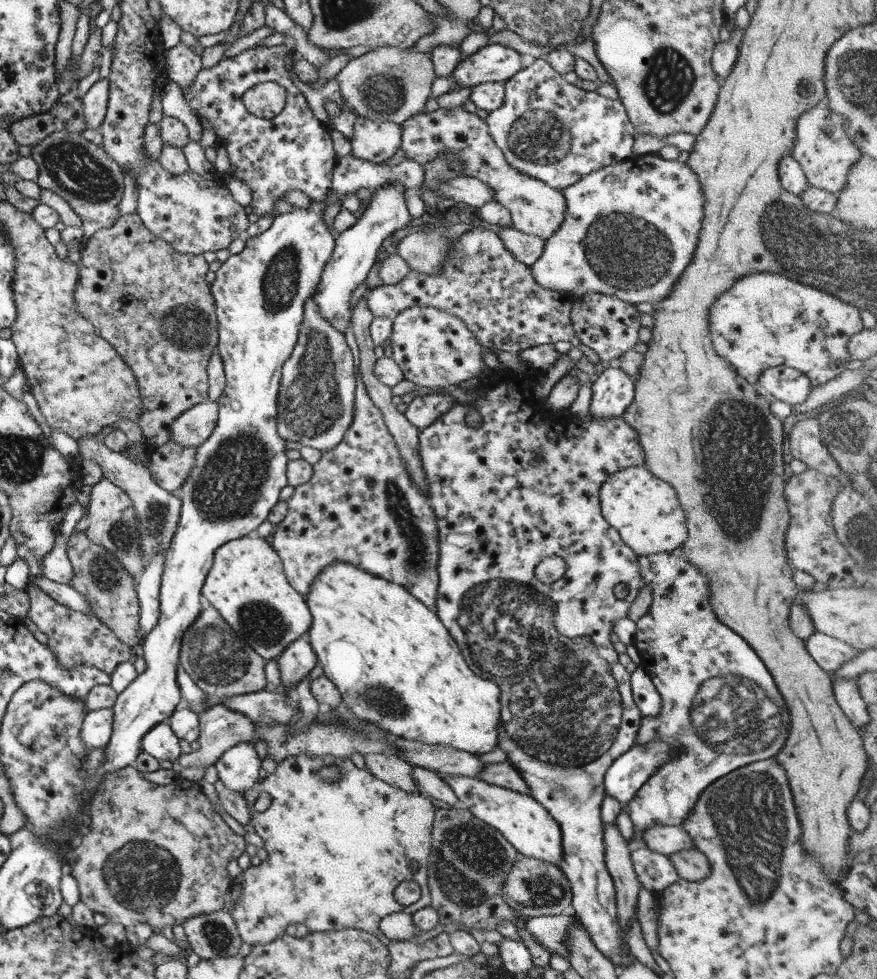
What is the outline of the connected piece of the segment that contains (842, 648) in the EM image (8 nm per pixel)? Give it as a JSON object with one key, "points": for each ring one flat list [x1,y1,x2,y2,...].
{"points":[[814,631,804,640,804,647,815,664,818,664,819,668,822,668,826,673,835,671,859,651,819,631]]}

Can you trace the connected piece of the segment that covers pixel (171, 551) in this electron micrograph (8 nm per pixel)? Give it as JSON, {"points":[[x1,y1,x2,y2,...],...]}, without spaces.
{"points":[[324,202,311,203,309,209,296,208,292,212,275,215,267,230,258,236,244,236,241,252,229,255,209,284,218,322,218,343,215,350,221,357,224,372,223,392,216,400,218,417,207,440,196,447,193,466,176,493,180,500,180,511,169,548,164,552,158,590,159,618,155,628,148,635,142,636,142,644,137,652,141,655,145,668,117,695,111,708,112,733,104,748,106,759,100,770,91,772,87,779,90,798,103,775,134,765,137,754,142,751,141,737,153,725,167,721,175,710,181,697,175,681,181,637,202,611,200,588,211,568,214,550,255,530,278,501,279,490,287,485,286,464,289,458,286,455,285,441,276,429,277,395,281,366,289,358,298,337,298,326,304,315,303,303,314,295,321,271,334,247,334,240,321,220,323,206]]}

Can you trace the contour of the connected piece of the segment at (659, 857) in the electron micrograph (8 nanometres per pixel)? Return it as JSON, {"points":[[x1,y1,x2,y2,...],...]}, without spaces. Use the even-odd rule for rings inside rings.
{"points":[[643,844,632,847,629,855,638,883,651,894,658,895,664,888,679,881,665,855,649,850]]}

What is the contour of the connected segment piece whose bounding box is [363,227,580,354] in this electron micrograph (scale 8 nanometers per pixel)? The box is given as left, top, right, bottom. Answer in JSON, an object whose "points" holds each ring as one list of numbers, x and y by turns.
{"points":[[473,227,452,240,453,252,447,253,439,272,432,275,410,270,402,279,392,285,380,285,368,289,363,298,365,306,375,317,393,320,402,310,409,307,431,307,459,317,465,328,478,340,483,349,505,350,518,354,522,350,542,345,555,344,557,340,576,346,580,342,570,325,573,297,539,286,526,267,511,256,499,240,498,234,487,228]]}

